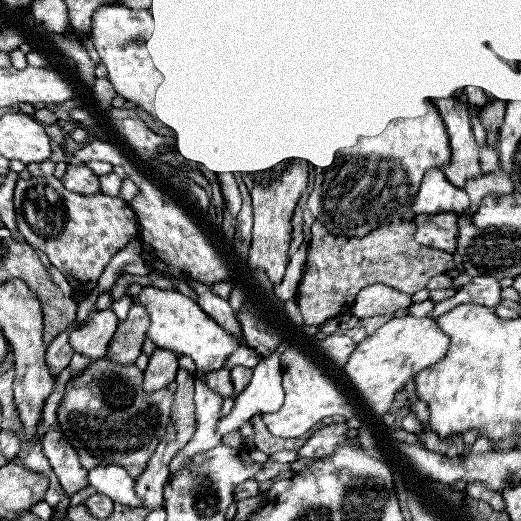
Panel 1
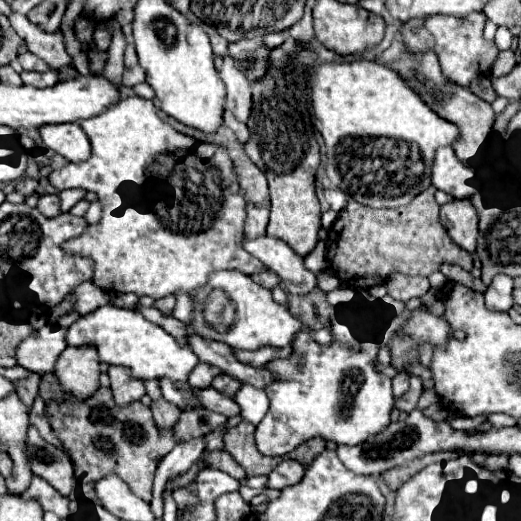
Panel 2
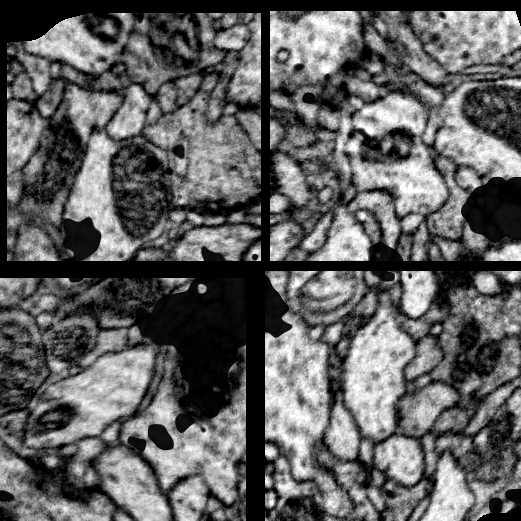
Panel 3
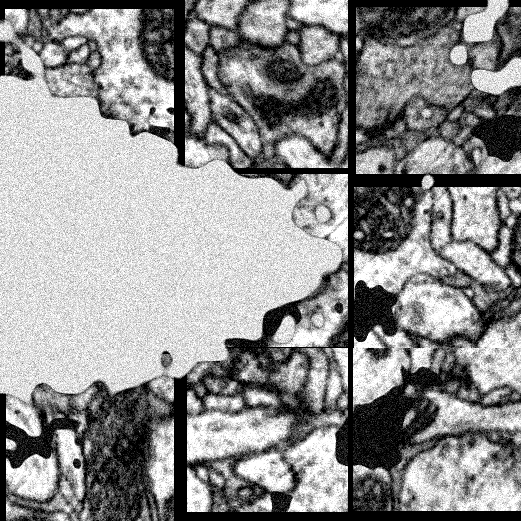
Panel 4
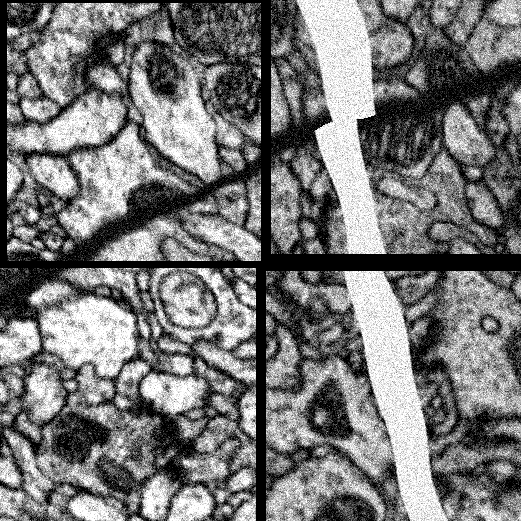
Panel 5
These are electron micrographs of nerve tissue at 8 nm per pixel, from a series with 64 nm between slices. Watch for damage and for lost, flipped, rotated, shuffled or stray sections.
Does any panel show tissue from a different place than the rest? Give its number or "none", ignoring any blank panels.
none

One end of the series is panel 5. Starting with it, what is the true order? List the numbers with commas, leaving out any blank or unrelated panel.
5, 3, 2, 4, 1

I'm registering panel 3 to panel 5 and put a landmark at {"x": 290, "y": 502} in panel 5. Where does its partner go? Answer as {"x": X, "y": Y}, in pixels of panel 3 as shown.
{"x": 482, "y": 155}

